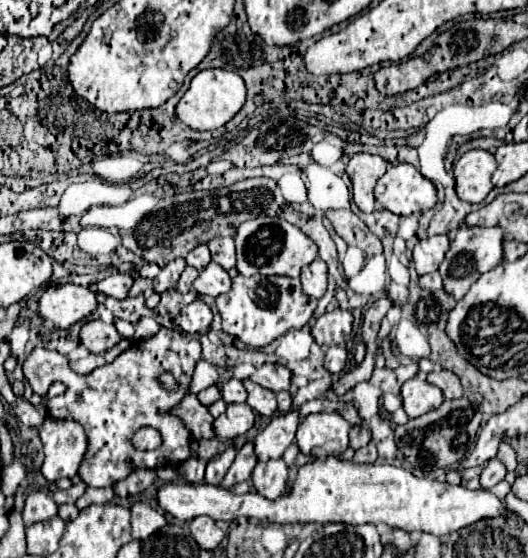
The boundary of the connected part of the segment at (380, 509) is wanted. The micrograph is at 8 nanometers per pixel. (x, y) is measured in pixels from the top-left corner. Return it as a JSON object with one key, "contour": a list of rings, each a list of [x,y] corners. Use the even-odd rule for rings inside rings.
{"contour":[[[327,456],[325,460],[313,460],[299,468],[297,478],[289,492],[277,500],[267,500],[255,490],[247,494],[235,494],[233,490],[209,486],[169,482],[157,492],[159,506],[173,514],[177,520],[193,520],[197,516],[211,516],[213,520],[235,520],[239,516],[257,518],[271,524],[297,524],[297,522],[343,522],[357,524],[387,524],[405,532],[429,532],[439,538],[449,536],[481,518],[493,518],[507,512],[501,500],[487,490],[467,490],[465,486],[453,486],[449,482],[417,478],[405,468],[389,464],[357,464]]]}

